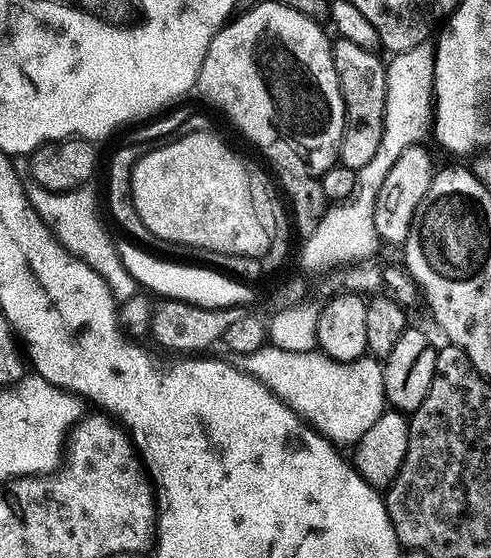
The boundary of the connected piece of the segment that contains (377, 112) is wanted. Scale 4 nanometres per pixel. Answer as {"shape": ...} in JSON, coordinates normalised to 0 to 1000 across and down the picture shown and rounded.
{"shape":[[[695,68],[676,79],[676,111],[692,147],[692,161],[705,190],[705,231],[697,242],[688,283],[695,299],[727,308],[766,278],[786,231],[786,115],[770,93],[741,90],[725,75]]]}

